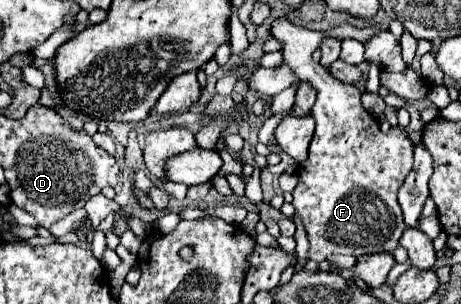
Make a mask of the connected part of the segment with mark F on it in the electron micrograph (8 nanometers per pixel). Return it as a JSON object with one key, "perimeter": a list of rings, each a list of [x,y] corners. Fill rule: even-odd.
{"perimeter":[[[276,19],[270,35],[284,45],[280,51],[284,65],[290,65],[298,81],[312,85],[318,93],[312,107],[316,121],[314,139],[308,159],[298,169],[300,183],[292,191],[292,205],[304,223],[310,243],[308,257],[322,263],[332,253],[352,257],[392,253],[406,231],[396,193],[412,169],[412,143],[396,127],[384,135],[374,115],[368,115],[362,107],[362,91],[356,85],[334,79],[320,63],[312,61],[312,51],[318,49],[324,37],[322,31],[302,29],[286,19]]]}

